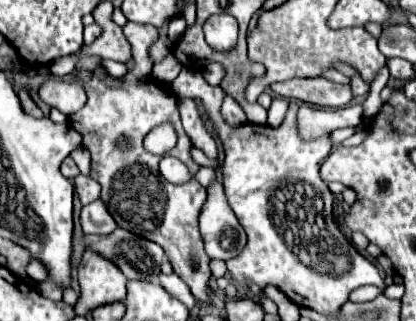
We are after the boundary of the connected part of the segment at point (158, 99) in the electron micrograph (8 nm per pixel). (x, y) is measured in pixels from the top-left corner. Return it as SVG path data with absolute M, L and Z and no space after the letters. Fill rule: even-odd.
M127 22L123 26L125 38L133 46L133 62L135 66L127 72L123 86L109 88L103 84L103 70L95 70L87 82L81 82L87 90L87 104L69 116L71 126L83 136L83 146L91 152L91 172L89 176L101 184L101 200L105 202L109 214L115 218L115 222L133 232L139 234L155 244L159 244L171 266L173 272L189 286L191 294L199 302L209 302L209 262L211 258L203 250L203 240L199 234L197 218L199 210L205 202L205 188L193 178L187 184L175 186L169 184L159 174L159 160L161 156L155 156L145 150L143 138L159 124L171 122L177 132L177 146L169 150L169 156L179 158L193 174L199 170L199 164L193 162L189 148L191 140L187 138L175 96L157 82L141 82L141 76L147 76L151 72L151 60L149 60L149 46L159 36L155 26L143 26L135 22ZM125 134L131 138L133 146L129 150L119 150L115 146L115 140Z

